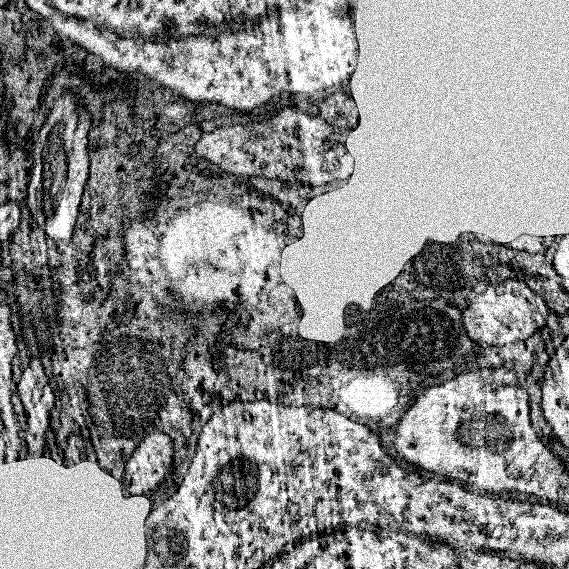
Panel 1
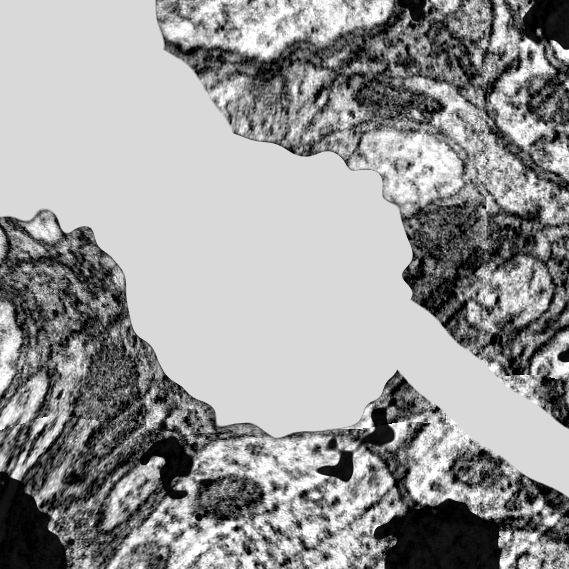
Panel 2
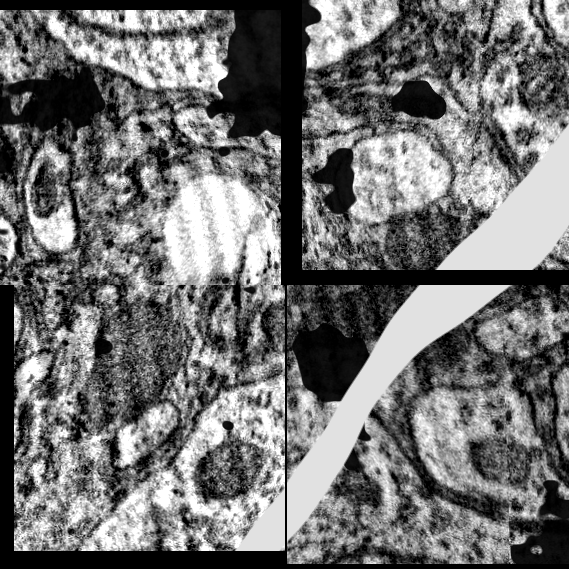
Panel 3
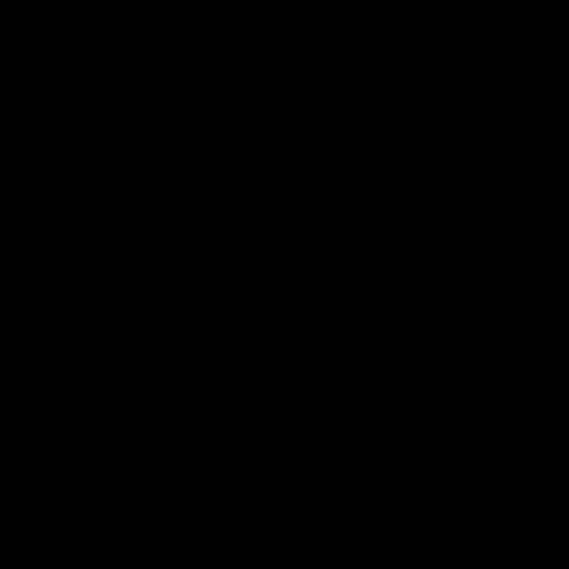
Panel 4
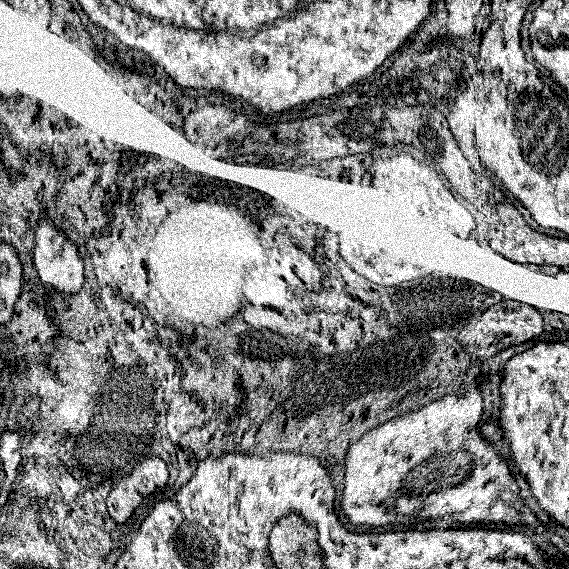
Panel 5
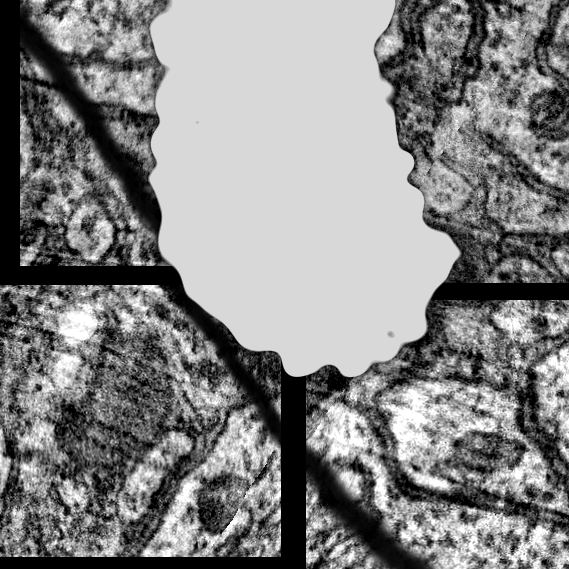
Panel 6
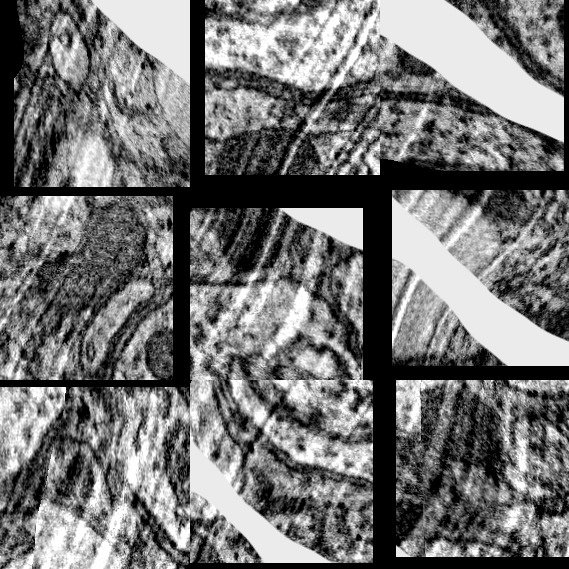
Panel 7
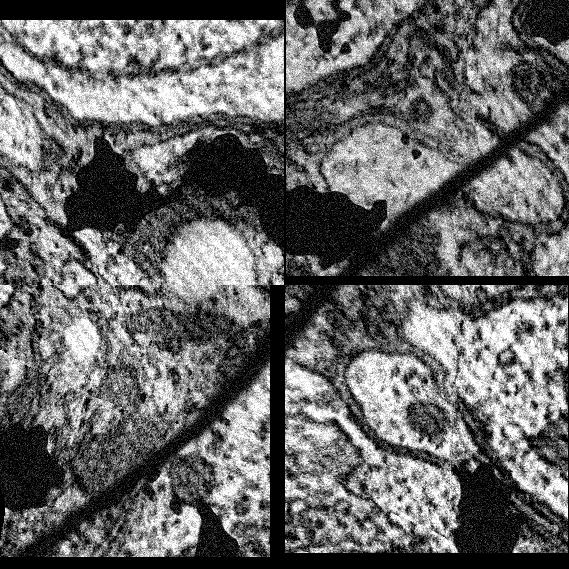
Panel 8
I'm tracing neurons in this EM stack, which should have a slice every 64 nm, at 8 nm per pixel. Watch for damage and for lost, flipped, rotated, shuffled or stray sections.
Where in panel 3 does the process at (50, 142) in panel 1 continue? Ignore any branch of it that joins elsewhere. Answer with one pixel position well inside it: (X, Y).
(46, 193)

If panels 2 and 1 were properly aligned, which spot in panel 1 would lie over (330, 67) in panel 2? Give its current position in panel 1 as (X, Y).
(325, 121)

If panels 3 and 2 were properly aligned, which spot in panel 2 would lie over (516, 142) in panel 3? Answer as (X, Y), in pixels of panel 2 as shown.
(528, 144)

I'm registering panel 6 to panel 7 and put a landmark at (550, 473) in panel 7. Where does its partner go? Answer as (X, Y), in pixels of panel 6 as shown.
(540, 314)

